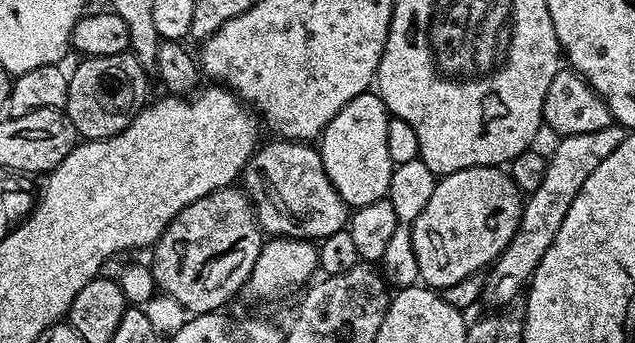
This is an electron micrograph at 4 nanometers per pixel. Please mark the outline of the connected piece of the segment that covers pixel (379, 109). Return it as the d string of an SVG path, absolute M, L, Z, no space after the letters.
M366 92L355 96L355 100L343 104L341 111L330 120L320 136L319 149L323 168L335 188L335 192L339 192L341 199L350 208L373 204L388 195L394 170L391 156L387 156L387 124L390 117L389 109L385 107L381 95L376 92Z

